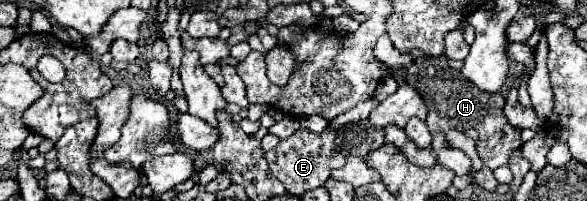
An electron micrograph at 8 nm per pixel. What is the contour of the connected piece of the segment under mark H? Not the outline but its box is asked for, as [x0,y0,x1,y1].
[404,56,522,170]

